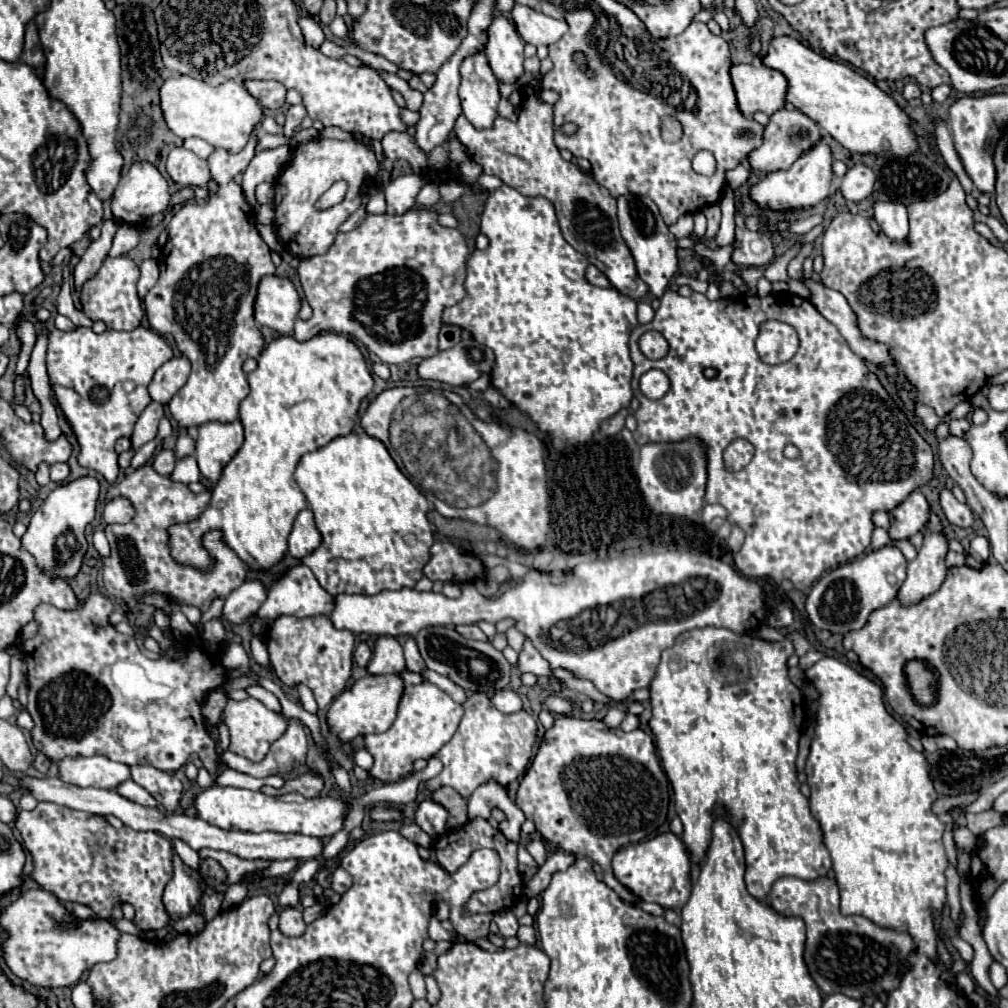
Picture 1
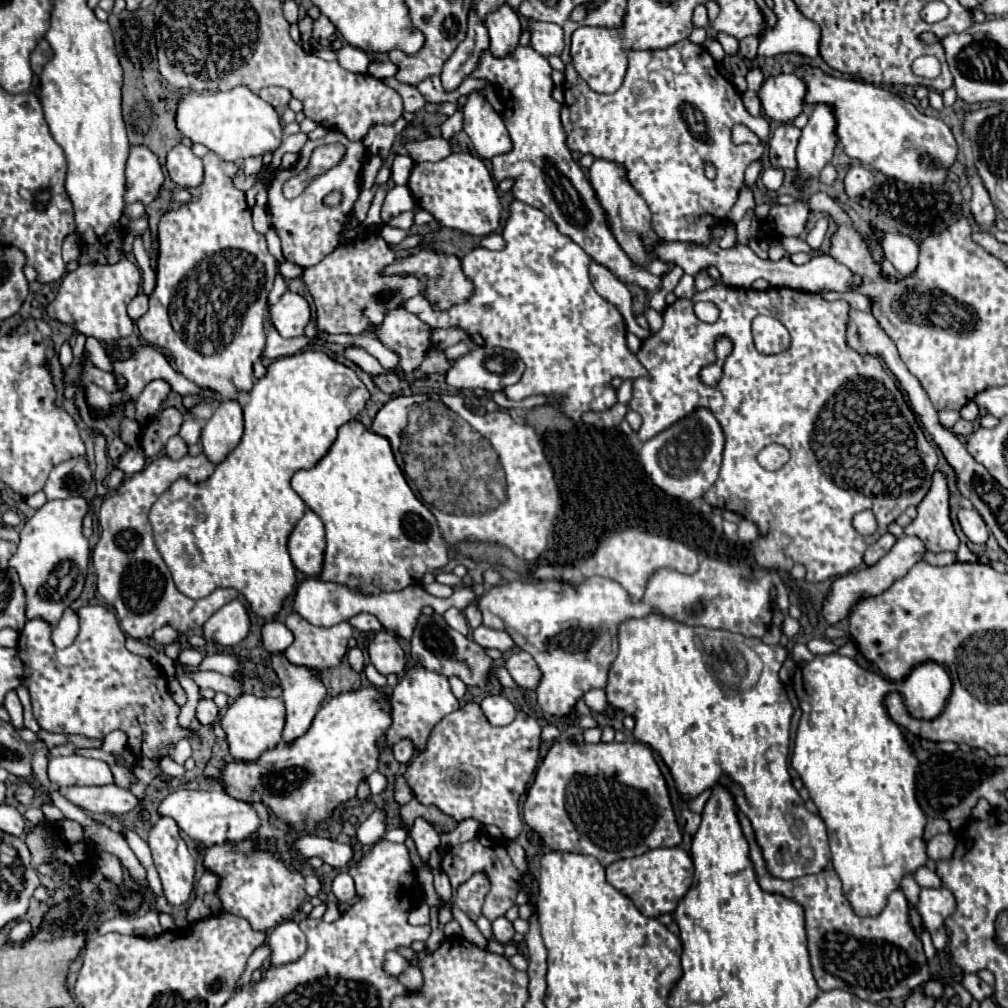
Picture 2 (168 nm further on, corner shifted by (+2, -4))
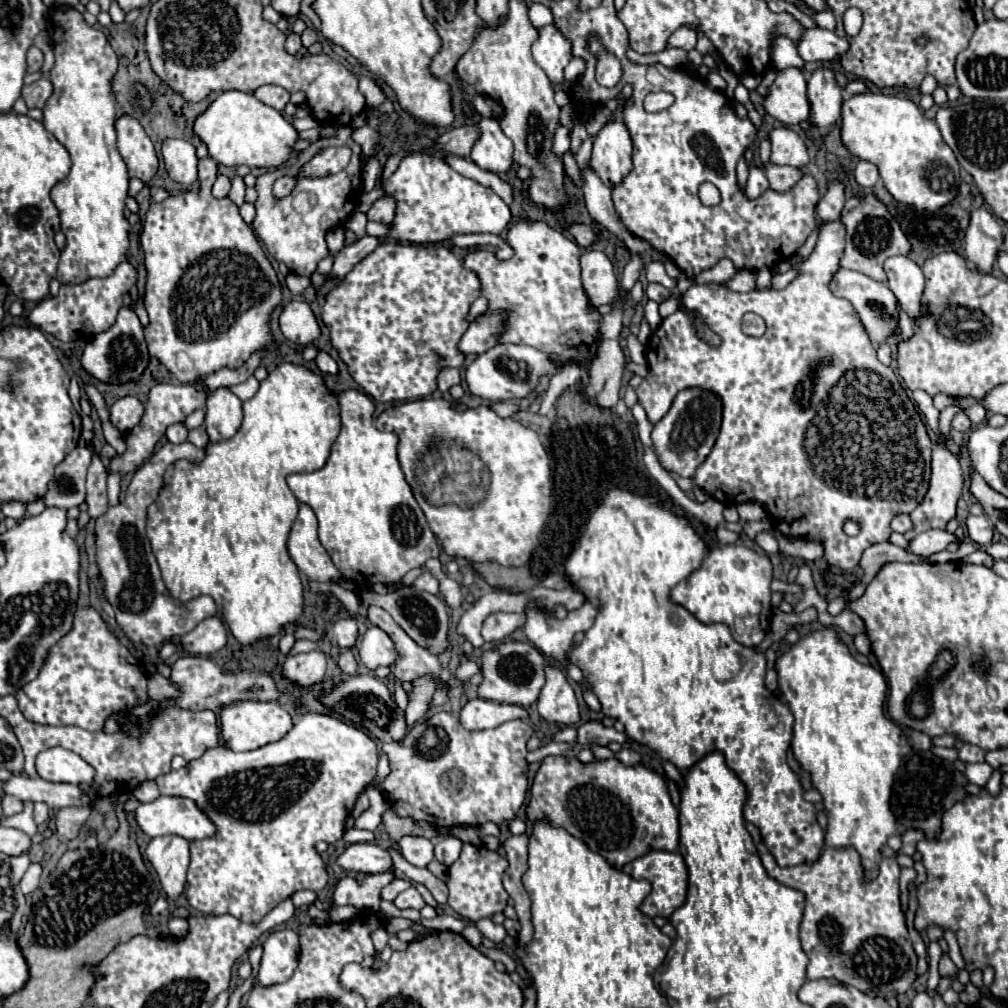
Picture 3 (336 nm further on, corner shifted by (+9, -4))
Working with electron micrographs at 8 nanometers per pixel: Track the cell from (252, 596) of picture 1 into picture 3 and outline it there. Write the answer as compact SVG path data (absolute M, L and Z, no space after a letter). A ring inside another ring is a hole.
M218 616L202 620L192 632L180 638L180 648L188 654L210 656L226 646L226 626Z

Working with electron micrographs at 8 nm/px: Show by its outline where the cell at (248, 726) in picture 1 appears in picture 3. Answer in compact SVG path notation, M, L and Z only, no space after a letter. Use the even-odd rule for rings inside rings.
M236 702L222 710L220 726L226 746L234 752L246 752L284 738L284 734L292 728L292 718L278 702Z

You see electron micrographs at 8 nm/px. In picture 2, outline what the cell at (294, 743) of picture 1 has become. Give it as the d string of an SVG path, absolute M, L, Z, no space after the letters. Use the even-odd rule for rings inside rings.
M273 654L271 664L273 664L273 670L275 670L275 674L281 682L283 700L285 700L285 706L287 706L287 722L285 722L285 728L283 728L283 742L291 744L291 742L295 742L295 738L301 738L311 728L311 722L313 722L313 718L315 718L315 714L321 706L321 700L325 698L325 686L321 684L315 670L295 666L295 664L287 662L287 658L283 654Z

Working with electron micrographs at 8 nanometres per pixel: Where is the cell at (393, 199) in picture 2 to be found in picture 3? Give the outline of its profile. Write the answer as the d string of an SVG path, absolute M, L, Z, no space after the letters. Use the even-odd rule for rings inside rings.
M382 196L372 204L372 208L368 210L366 216L368 216L368 220L390 224L394 218L394 210L396 210L396 202L390 196Z

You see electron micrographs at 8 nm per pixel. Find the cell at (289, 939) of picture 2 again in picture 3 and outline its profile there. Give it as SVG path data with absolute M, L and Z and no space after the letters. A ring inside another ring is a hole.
M276 930L264 942L264 954L258 970L260 986L286 982L298 966L298 934L292 930Z

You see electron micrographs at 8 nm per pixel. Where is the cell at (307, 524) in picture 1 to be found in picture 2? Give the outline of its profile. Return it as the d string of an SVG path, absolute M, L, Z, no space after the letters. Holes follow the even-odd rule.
M311 510L295 524L289 536L289 556L297 570L315 578L323 566L325 552L325 528L319 516Z

